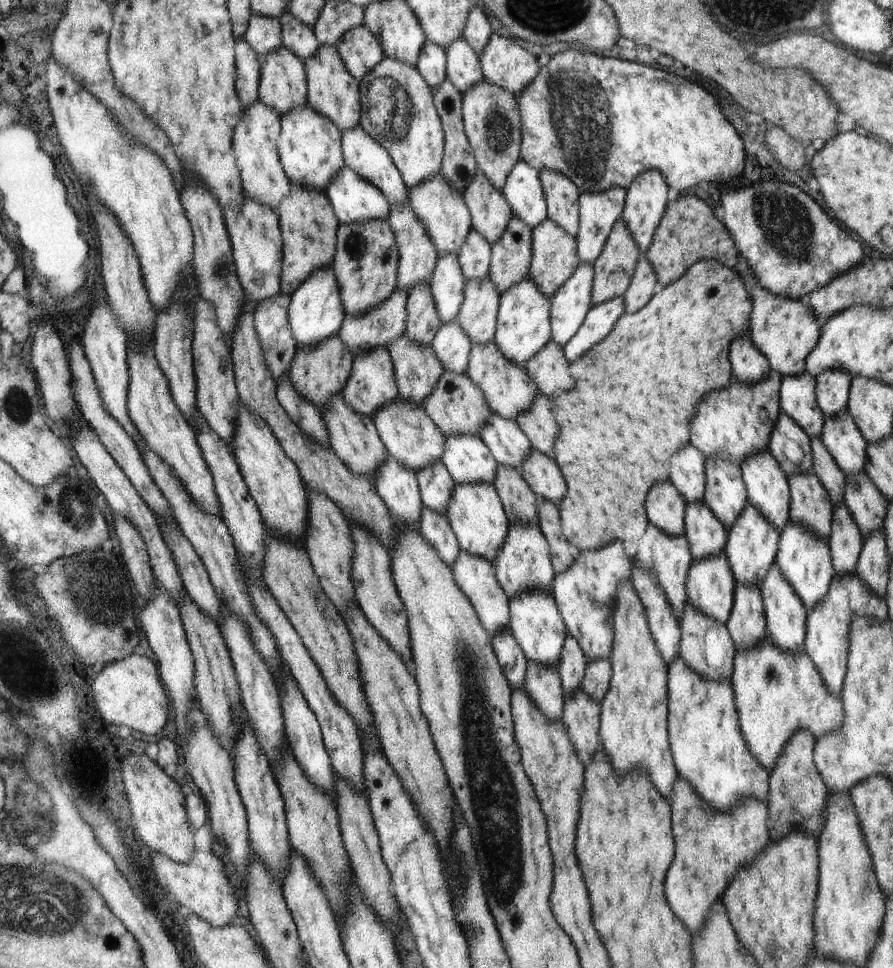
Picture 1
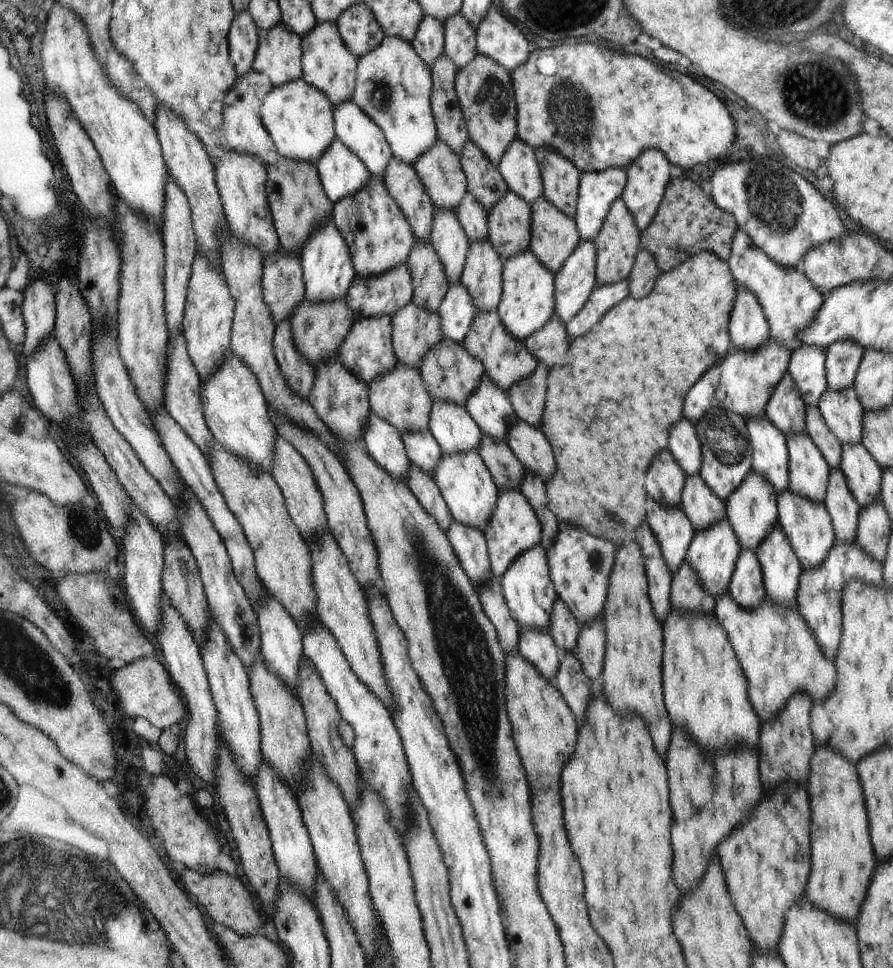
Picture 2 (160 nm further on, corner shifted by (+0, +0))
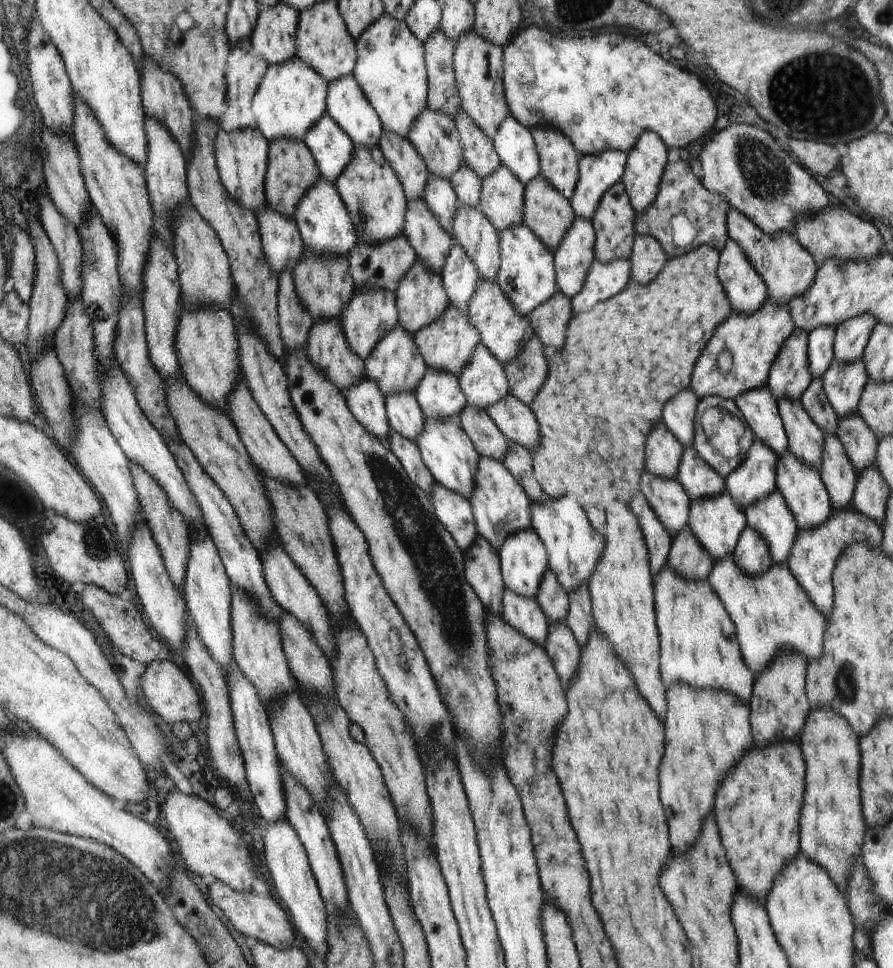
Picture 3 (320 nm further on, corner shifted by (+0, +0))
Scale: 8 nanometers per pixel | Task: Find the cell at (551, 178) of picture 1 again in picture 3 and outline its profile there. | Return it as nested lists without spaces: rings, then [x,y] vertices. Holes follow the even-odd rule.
[[[536,127],[532,133],[538,145],[539,174],[569,200],[578,182],[578,150],[554,127]]]

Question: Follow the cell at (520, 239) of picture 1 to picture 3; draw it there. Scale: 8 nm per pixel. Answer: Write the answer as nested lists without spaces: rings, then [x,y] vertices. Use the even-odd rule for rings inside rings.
[[[506,165],[481,181],[478,207],[494,228],[506,231],[522,223],[525,210],[526,186]]]

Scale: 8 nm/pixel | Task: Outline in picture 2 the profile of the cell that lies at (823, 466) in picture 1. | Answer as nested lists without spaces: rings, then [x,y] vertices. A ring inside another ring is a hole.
[[[816,405],[807,406],[805,425],[806,432],[822,451],[829,468],[838,467],[841,463],[843,446],[838,437],[829,429],[829,426],[826,426],[824,417]]]

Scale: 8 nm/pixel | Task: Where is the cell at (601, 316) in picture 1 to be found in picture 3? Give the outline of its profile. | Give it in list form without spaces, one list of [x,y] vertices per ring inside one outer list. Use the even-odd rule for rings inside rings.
[[[620,259],[618,262],[603,263],[594,260],[590,272],[586,278],[584,288],[579,292],[580,296],[574,296],[571,304],[574,312],[580,314],[584,310],[590,310],[600,300],[606,300],[614,294],[618,294],[630,280],[630,261]]]

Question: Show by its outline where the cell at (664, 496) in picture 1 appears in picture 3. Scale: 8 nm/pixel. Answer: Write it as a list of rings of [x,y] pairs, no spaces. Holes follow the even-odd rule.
[[[664,424],[652,432],[652,440],[648,440],[648,471],[656,476],[677,477],[679,464],[683,458],[683,444]]]

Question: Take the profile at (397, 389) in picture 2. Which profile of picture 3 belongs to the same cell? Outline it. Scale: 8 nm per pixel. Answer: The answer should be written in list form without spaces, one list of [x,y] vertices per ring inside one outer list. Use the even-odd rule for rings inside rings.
[[[399,322],[386,338],[380,340],[371,352],[370,358],[366,360],[366,376],[375,380],[384,396],[388,395],[389,397],[400,394],[402,391],[414,392],[418,388],[418,384],[422,382],[427,370],[426,360],[420,354],[418,345],[415,343],[415,337]]]

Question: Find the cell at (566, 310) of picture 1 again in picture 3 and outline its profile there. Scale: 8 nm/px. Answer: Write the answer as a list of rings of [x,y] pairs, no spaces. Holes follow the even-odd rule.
[[[576,217],[572,236],[564,240],[564,248],[554,252],[558,290],[569,299],[579,294],[586,284],[591,264],[595,260],[596,232],[592,221]]]

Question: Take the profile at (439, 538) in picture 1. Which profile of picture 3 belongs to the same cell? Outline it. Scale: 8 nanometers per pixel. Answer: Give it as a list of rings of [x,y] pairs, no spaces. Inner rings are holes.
[[[390,431],[390,434],[387,436],[387,446],[399,457],[412,482],[418,488],[423,489],[428,496],[431,496],[435,478],[424,464],[416,442],[402,436],[402,433],[398,431]]]

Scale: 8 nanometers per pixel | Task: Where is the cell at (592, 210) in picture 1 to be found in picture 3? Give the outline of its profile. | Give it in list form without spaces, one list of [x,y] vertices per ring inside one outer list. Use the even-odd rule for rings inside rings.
[[[606,149],[580,158],[580,178],[569,198],[575,216],[591,221],[598,210],[602,195],[612,184],[622,180],[627,164],[627,153]]]

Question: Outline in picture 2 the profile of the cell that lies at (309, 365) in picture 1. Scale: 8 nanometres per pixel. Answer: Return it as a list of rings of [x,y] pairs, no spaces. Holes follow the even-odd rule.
[[[344,296],[342,299],[328,299],[320,302],[304,298],[298,306],[294,307],[289,321],[294,344],[316,368],[318,363],[327,363],[328,359],[336,359],[340,346],[344,344],[348,332],[354,326],[355,319],[355,312],[348,308],[346,296]]]

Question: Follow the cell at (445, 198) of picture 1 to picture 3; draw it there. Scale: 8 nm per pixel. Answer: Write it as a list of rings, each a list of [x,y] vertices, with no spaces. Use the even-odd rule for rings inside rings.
[[[426,106],[426,110],[420,114],[407,137],[417,153],[424,159],[430,174],[434,173],[450,179],[462,166],[463,145],[459,136],[458,125],[445,112]]]

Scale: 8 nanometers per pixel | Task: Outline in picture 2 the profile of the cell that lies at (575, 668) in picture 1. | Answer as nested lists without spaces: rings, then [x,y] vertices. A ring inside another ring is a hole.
[[[559,596],[554,601],[548,624],[547,628],[550,636],[560,653],[573,652],[579,637],[580,624],[578,624],[573,612]]]

